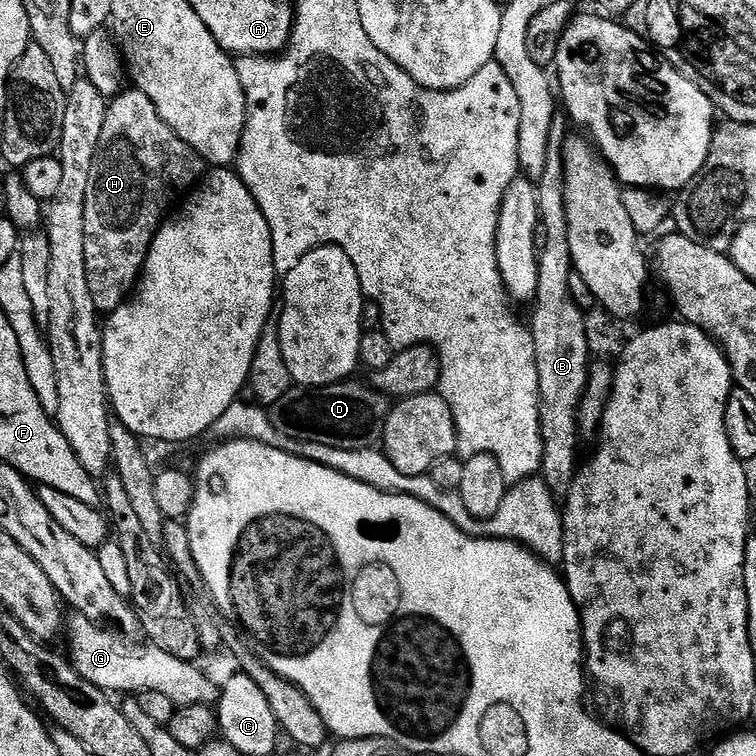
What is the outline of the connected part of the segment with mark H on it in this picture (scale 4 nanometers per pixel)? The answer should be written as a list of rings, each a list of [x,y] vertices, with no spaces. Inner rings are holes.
[[[129,87],[121,91],[119,96],[108,100],[102,134],[90,162],[84,198],[84,274],[97,313],[111,314],[127,301],[141,275],[144,259],[148,257],[156,231],[173,207],[172,199],[187,193],[205,172],[206,165],[197,152],[182,142],[182,138],[178,138],[178,134],[174,134],[166,122],[162,122],[150,98],[146,98],[139,88]]]

